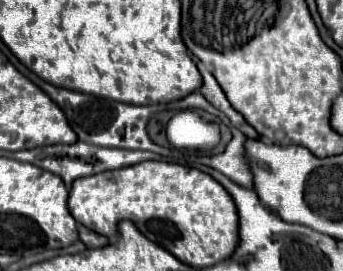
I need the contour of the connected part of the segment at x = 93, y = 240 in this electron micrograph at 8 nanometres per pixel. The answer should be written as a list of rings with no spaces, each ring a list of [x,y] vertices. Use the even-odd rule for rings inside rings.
[[[78,224],[78,234],[80,234],[80,240],[86,244],[86,248],[100,248],[100,246],[106,246],[108,240],[92,230],[88,230],[86,226]]]

